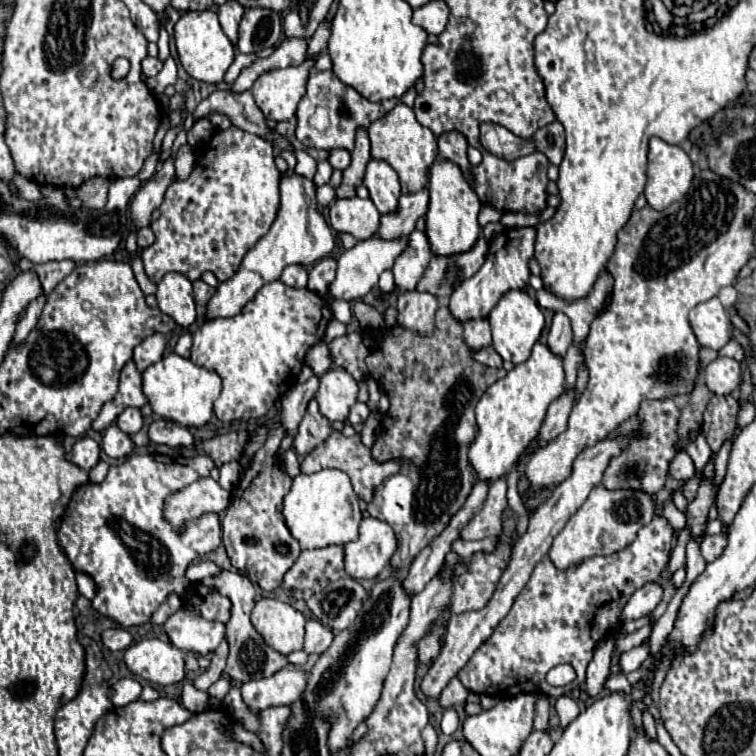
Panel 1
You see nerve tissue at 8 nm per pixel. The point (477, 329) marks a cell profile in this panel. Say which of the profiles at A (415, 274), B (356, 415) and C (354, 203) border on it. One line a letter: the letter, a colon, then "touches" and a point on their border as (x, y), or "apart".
A: apart
B: apart
C: apart

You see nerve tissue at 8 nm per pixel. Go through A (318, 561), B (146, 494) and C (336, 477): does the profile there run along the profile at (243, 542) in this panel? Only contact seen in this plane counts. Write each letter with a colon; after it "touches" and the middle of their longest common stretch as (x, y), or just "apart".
A: touches (289, 568)
B: touches (221, 530)
C: touches (285, 521)

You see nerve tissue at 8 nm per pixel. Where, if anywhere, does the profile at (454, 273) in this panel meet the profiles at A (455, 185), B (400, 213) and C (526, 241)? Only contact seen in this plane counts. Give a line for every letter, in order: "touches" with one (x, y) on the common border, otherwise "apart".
A: touches (460, 251)
B: apart
C: touches (474, 273)

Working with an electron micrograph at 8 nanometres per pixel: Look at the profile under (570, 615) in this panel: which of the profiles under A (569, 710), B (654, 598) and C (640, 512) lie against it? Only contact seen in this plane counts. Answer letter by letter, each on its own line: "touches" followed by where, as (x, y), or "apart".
A: touches (561, 696)
B: touches (631, 596)
C: touches (599, 555)

